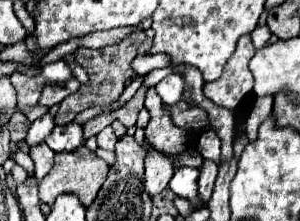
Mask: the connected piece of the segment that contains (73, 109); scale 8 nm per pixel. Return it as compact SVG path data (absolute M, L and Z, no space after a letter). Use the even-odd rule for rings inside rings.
M137 31L127 38L123 38L121 42L113 44L113 46L107 46L103 50L91 50L91 48L79 48L75 52L77 56L77 62L87 70L89 74L89 82L85 86L81 86L75 94L71 94L69 98L65 98L59 106L59 112L55 116L55 124L69 124L73 122L73 118L83 112L85 108L91 108L91 106L103 106L103 104L111 104L113 100L119 98L119 94L123 92L125 88L125 82L133 76L133 70L131 70L131 60L135 58L137 54L137 46L145 40L146 35L144 31Z

